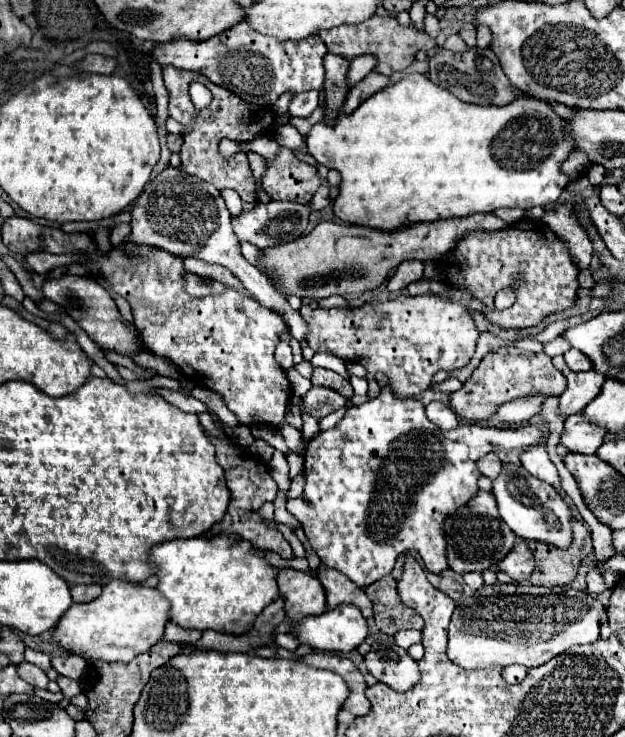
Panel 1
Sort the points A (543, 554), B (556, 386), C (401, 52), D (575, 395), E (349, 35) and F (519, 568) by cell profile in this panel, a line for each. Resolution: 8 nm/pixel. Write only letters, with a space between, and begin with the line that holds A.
A
B
C E
D
F

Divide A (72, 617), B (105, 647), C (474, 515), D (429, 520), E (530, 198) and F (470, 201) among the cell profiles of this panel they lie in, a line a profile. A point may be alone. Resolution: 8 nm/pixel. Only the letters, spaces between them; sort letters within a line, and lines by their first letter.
A B
C
D
E F

